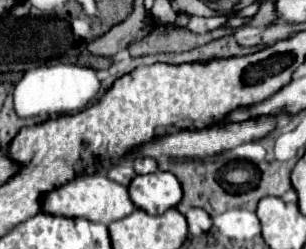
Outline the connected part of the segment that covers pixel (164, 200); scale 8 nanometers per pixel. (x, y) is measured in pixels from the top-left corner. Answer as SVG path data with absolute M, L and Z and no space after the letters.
M155 171L137 175L129 183L129 197L137 209L149 215L161 215L181 201L181 185L173 173Z

